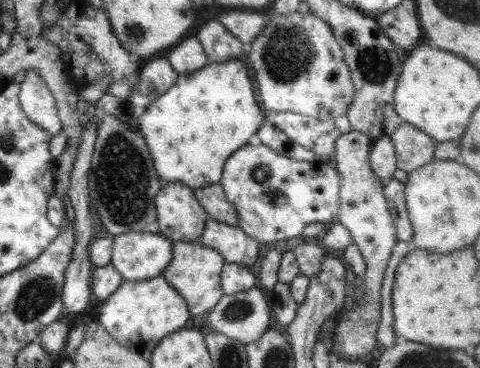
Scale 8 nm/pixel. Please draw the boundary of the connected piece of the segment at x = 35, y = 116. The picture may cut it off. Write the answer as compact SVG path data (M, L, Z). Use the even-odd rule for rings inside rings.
M25 70L25 78L19 84L19 101L27 121L36 123L53 137L61 132L56 101L38 71Z

